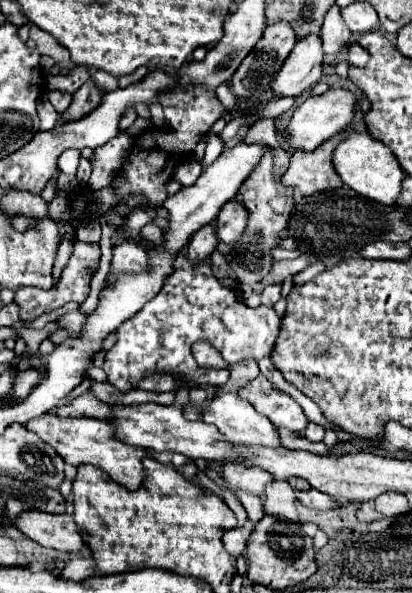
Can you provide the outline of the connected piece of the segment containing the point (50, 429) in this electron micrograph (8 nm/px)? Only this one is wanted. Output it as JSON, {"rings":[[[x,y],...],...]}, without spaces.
{"rings":[[[46,413],[38,419],[32,419],[26,429],[36,433],[42,441],[50,443],[56,453],[70,465],[94,465],[106,471],[116,483],[124,485],[130,491],[136,491],[146,479],[146,471],[142,467],[142,459],[148,457],[148,451],[142,447],[132,447],[122,443],[114,435],[114,427],[110,423],[98,423],[98,419],[58,419],[54,413]]]}

